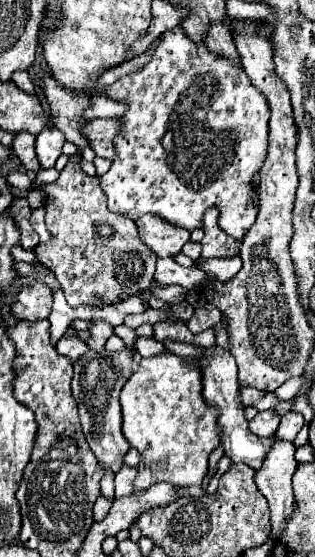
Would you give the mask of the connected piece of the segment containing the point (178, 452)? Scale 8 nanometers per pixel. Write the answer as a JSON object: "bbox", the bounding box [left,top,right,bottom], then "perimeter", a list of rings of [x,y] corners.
{"bbox":[120,353,222,493],"perimeter":[[[158,353],[142,359],[120,393],[122,433],[140,453],[134,493],[154,483],[178,487],[202,485],[206,477],[208,455],[222,441],[218,433],[218,409],[206,405],[202,397],[200,369],[186,359],[170,353]]]}

